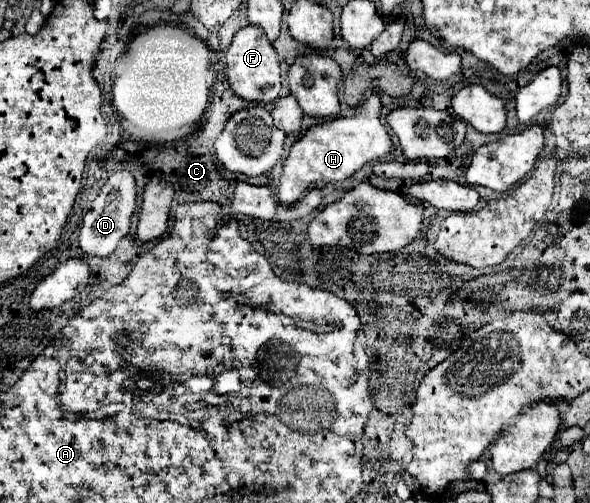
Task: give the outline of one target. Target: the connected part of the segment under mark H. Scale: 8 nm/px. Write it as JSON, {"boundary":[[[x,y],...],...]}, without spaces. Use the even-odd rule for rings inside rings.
{"boundary":[[[370,95],[366,99],[366,103],[358,107],[354,117],[332,119],[324,125],[310,127],[306,131],[306,135],[292,145],[292,149],[284,161],[284,169],[282,169],[282,177],[280,177],[280,185],[278,185],[280,203],[292,205],[304,195],[304,191],[310,185],[314,185],[318,181],[338,183],[338,181],[352,177],[362,165],[366,165],[370,161],[386,159],[388,153],[392,151],[392,141],[390,141],[386,127],[380,121],[380,109],[382,109],[380,97]]]}

